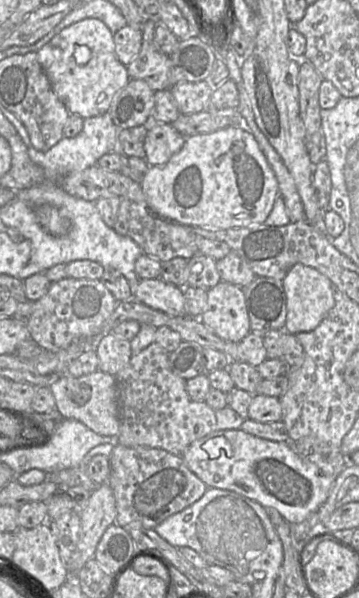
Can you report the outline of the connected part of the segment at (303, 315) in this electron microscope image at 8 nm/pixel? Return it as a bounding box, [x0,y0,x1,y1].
[282,264,334,335]

